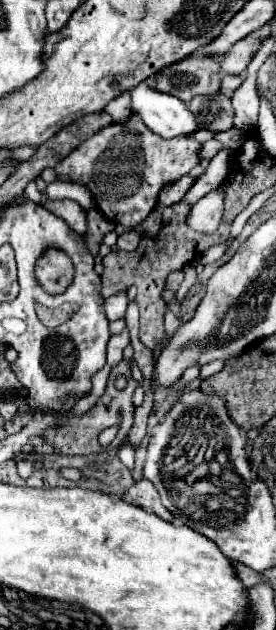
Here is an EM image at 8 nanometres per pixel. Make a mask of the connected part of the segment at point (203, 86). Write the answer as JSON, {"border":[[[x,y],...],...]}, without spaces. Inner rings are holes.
{"border":[[[190,55],[182,63],[174,63],[158,75],[156,89],[190,103],[196,95],[212,95],[220,91],[220,67],[216,59]]]}

